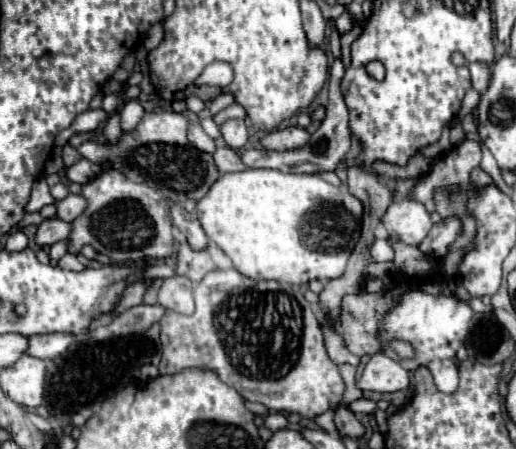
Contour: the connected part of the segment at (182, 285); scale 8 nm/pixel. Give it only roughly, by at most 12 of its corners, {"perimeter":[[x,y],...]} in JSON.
{"perimeter":[[169,277],[157,293],[159,305],[191,315],[193,283]]}

